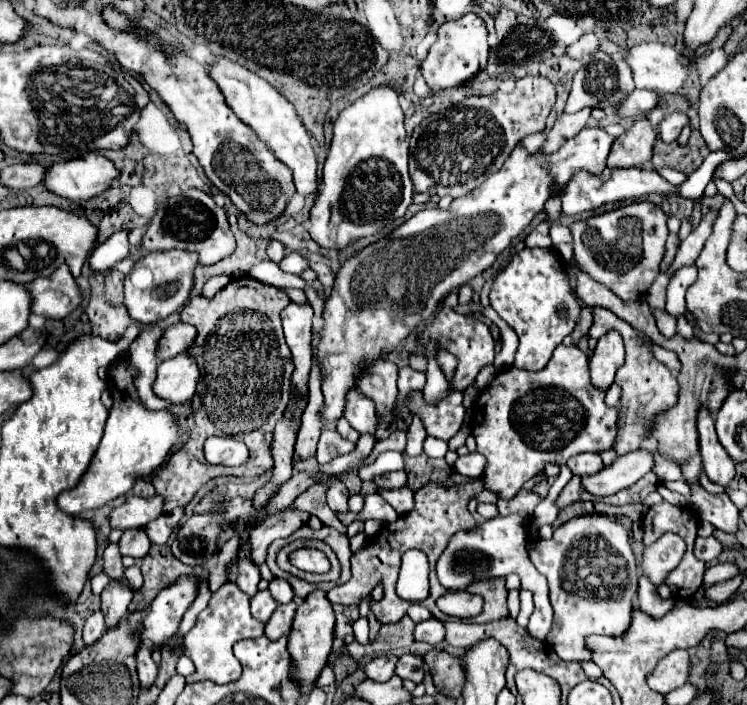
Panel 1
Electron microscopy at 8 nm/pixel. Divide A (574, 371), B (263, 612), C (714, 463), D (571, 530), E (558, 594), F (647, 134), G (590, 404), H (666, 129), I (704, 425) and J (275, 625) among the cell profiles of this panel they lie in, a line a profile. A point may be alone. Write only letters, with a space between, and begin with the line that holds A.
A G
B
C I
D E
F
H
J

